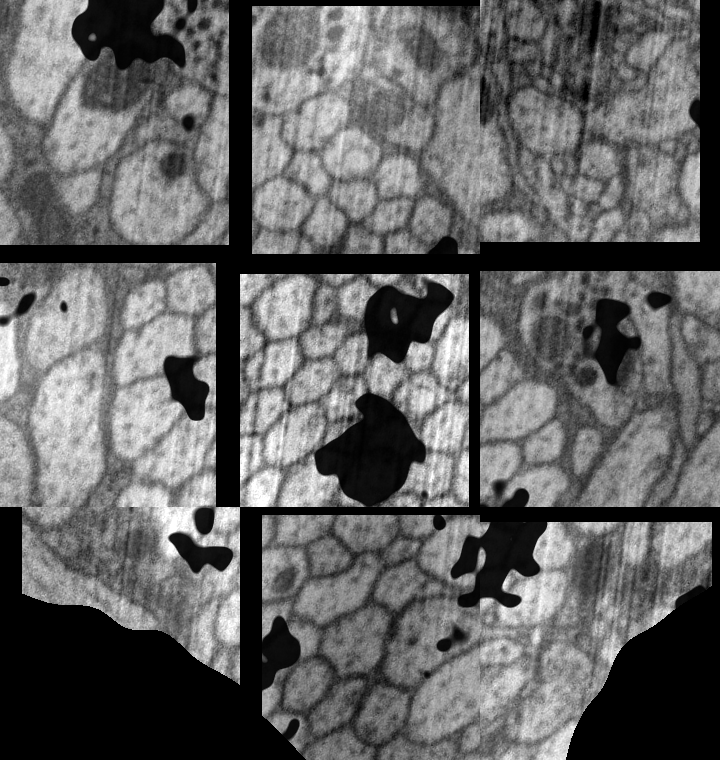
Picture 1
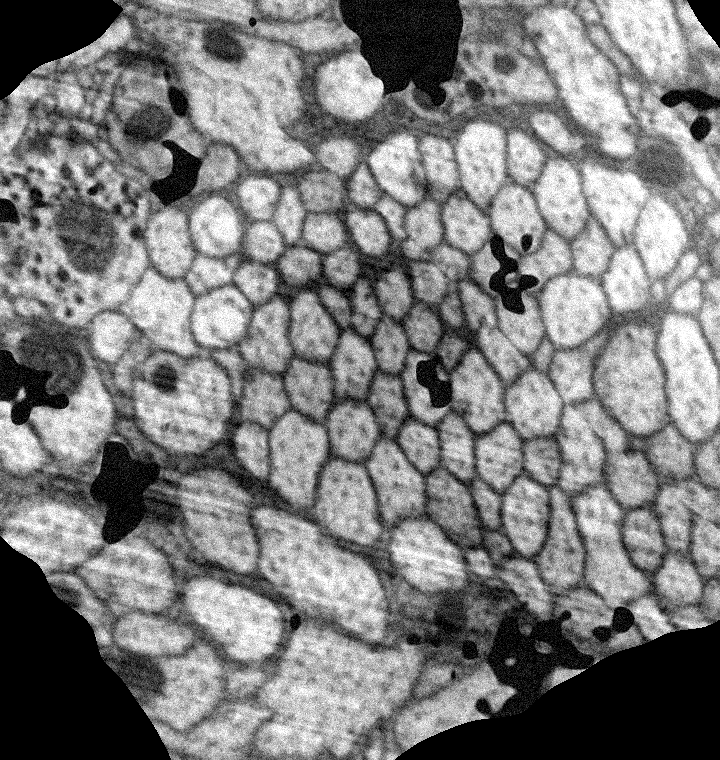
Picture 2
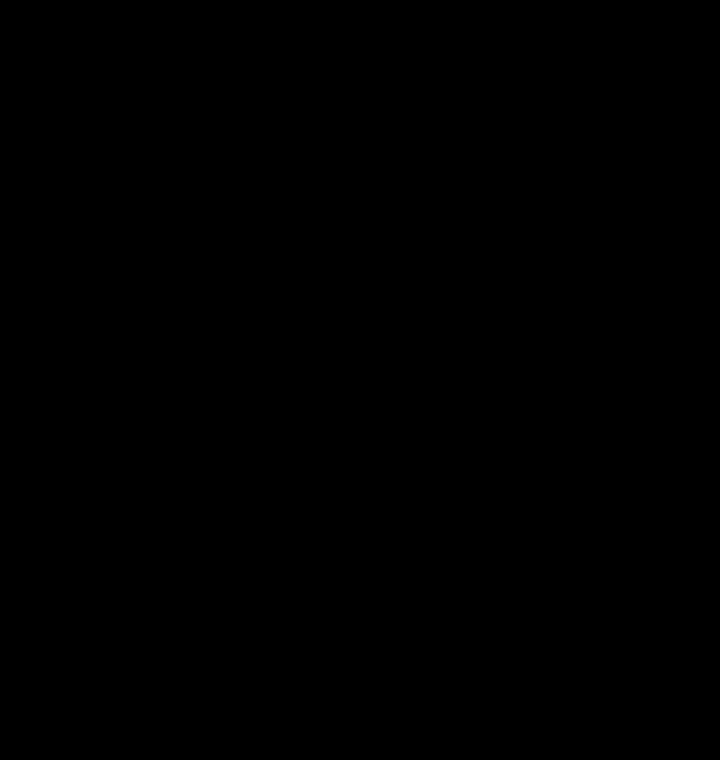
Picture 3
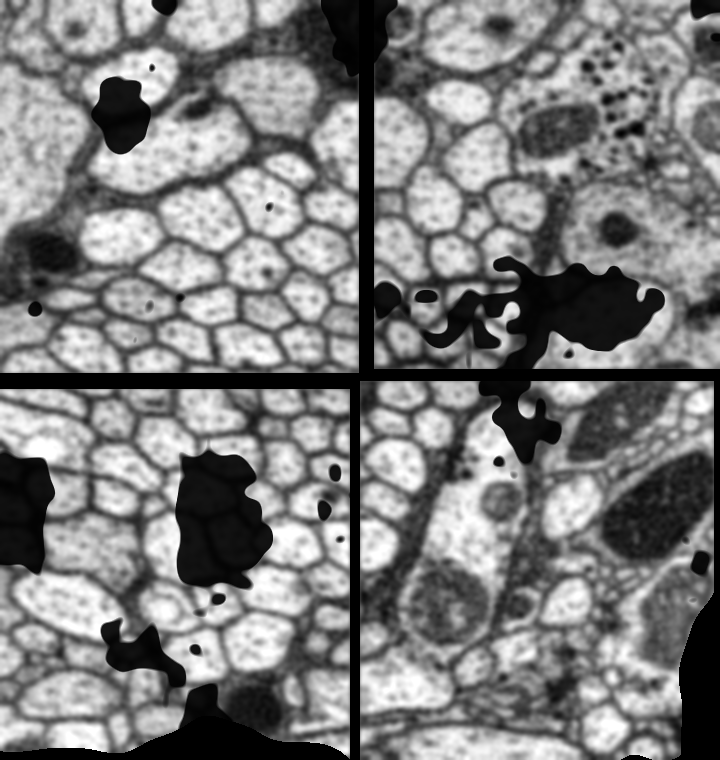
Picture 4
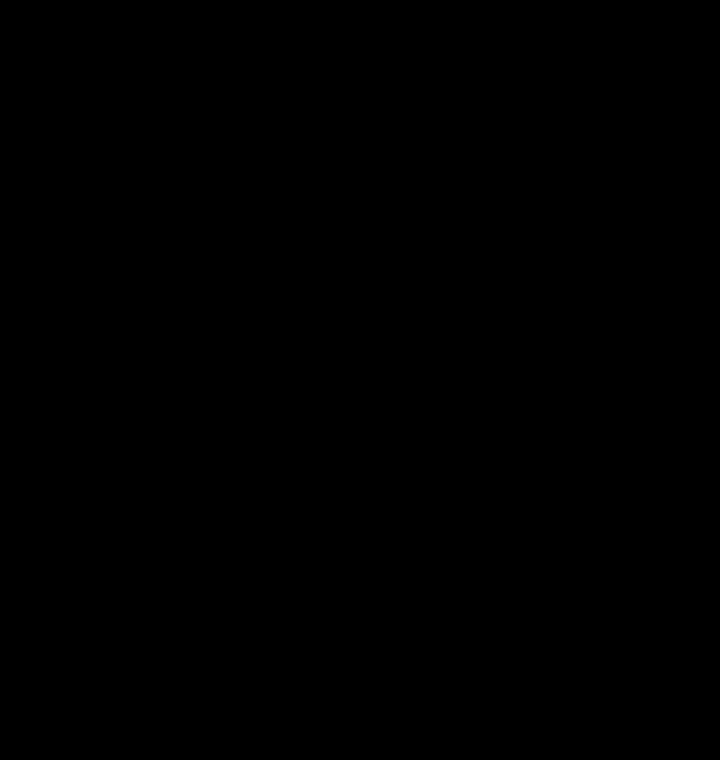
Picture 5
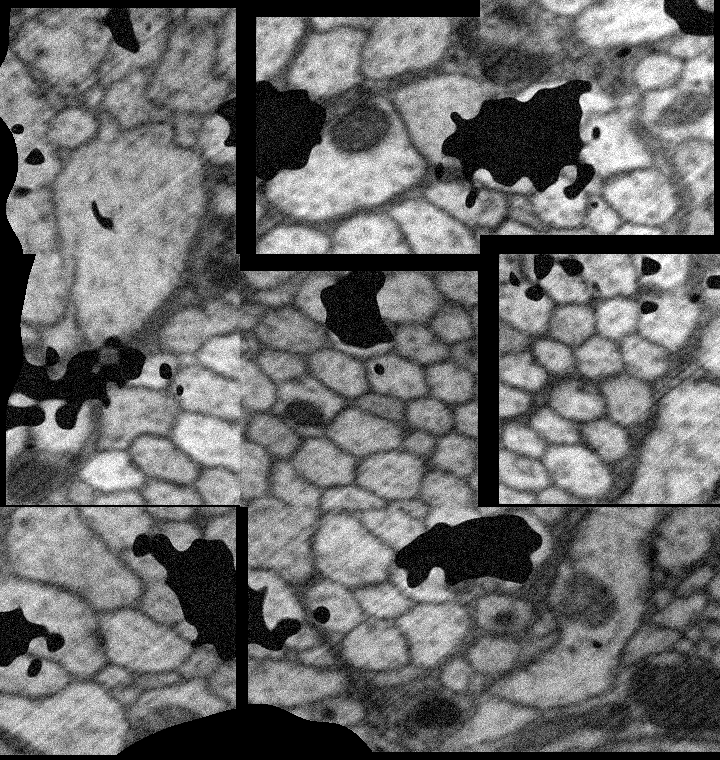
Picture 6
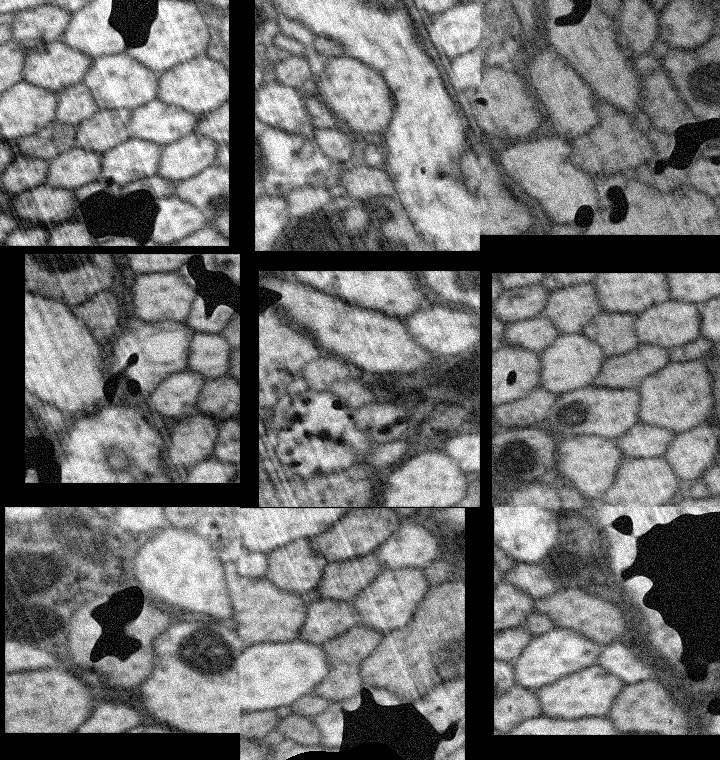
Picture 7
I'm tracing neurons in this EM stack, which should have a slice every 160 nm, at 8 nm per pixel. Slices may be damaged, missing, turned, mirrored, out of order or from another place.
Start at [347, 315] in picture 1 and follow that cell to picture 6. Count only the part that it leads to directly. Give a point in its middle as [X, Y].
[555, 358]

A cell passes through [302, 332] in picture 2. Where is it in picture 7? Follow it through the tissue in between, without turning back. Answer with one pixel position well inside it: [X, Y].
[26, 109]

